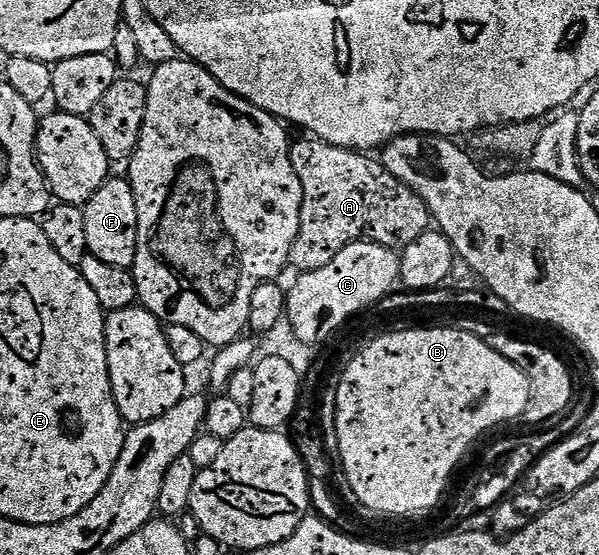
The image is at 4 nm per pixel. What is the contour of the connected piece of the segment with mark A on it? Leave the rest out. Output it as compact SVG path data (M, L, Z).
M316 138L304 139L298 144L296 141L289 149L293 169L301 184L305 185L301 230L290 256L292 267L297 267L298 273L314 272L327 266L333 261L335 253L359 240L368 240L385 248L403 250L408 244L418 240L423 233L430 231L429 207L425 205L423 198L415 189L409 188L403 182L399 182L399 178L392 176L381 165L380 159L363 152L354 152L352 148L327 144Z

